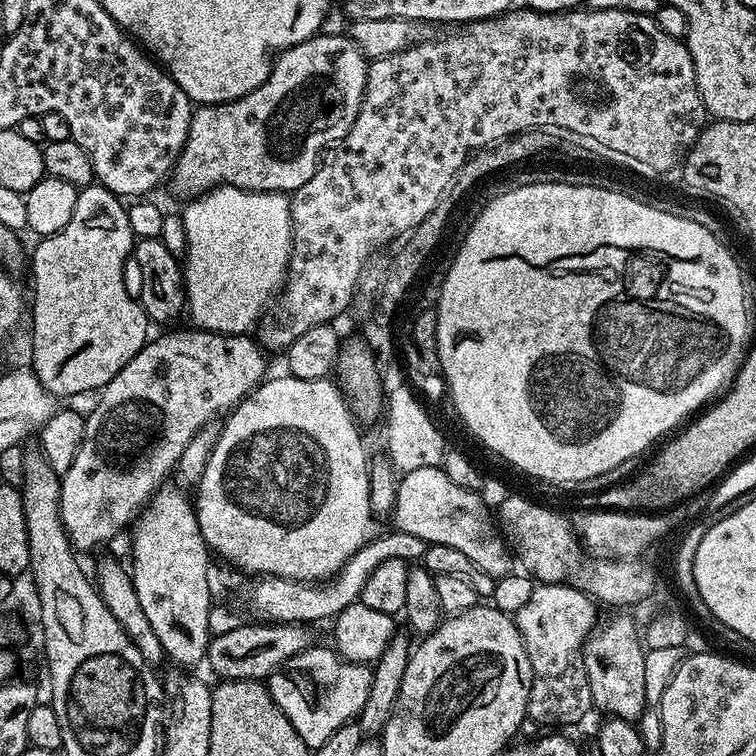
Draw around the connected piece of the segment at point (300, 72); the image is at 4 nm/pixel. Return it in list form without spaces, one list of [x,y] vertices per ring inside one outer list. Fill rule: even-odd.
[[[324,35],[313,36],[298,48],[306,63],[316,63],[324,80],[312,80],[311,70],[300,64],[284,64],[280,72],[273,71],[268,80],[250,94],[228,104],[206,104],[193,111],[188,140],[176,165],[172,167],[170,177],[170,184],[184,198],[195,198],[209,188],[219,188],[221,184],[233,184],[236,188],[245,188],[251,192],[291,194],[298,190],[298,186],[306,186],[306,182],[314,178],[324,153],[329,151],[330,146],[344,139],[350,126],[354,126],[354,118],[358,118],[370,63],[351,35]]]

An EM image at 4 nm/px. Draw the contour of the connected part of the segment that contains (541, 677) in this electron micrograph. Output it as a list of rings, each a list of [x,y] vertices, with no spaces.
[[[537,583],[530,598],[514,614],[532,671],[527,714],[529,721],[576,724],[588,711],[593,711],[588,675],[584,669],[584,643],[598,623],[595,607],[593,598],[572,584]]]

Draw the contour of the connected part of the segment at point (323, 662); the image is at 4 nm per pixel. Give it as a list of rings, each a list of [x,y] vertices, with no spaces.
[[[313,646],[299,652],[266,677],[268,692],[309,750],[320,748],[334,730],[355,721],[370,694],[372,668],[345,660],[339,652],[328,648]]]

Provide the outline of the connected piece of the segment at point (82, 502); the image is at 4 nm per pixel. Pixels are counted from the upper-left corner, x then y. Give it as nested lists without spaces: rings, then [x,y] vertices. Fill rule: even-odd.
[[[191,330],[192,332],[168,332],[165,336],[149,339],[143,350],[134,357],[122,370],[118,370],[116,377],[112,379],[99,393],[100,401],[92,408],[92,413],[87,413],[84,421],[84,433],[82,434],[82,446],[78,446],[78,454],[74,454],[74,463],[70,470],[63,472],[60,478],[60,517],[69,543],[77,553],[84,554],[107,540],[112,540],[119,534],[120,528],[127,529],[140,515],[141,510],[147,506],[152,495],[165,483],[164,480],[173,475],[178,458],[182,458],[182,450],[186,450],[186,442],[204,424],[213,423],[217,418],[223,417],[232,411],[244,397],[249,396],[254,389],[265,379],[264,371],[268,368],[268,360],[265,349],[251,335],[229,334],[226,332],[205,332],[203,330]]]

